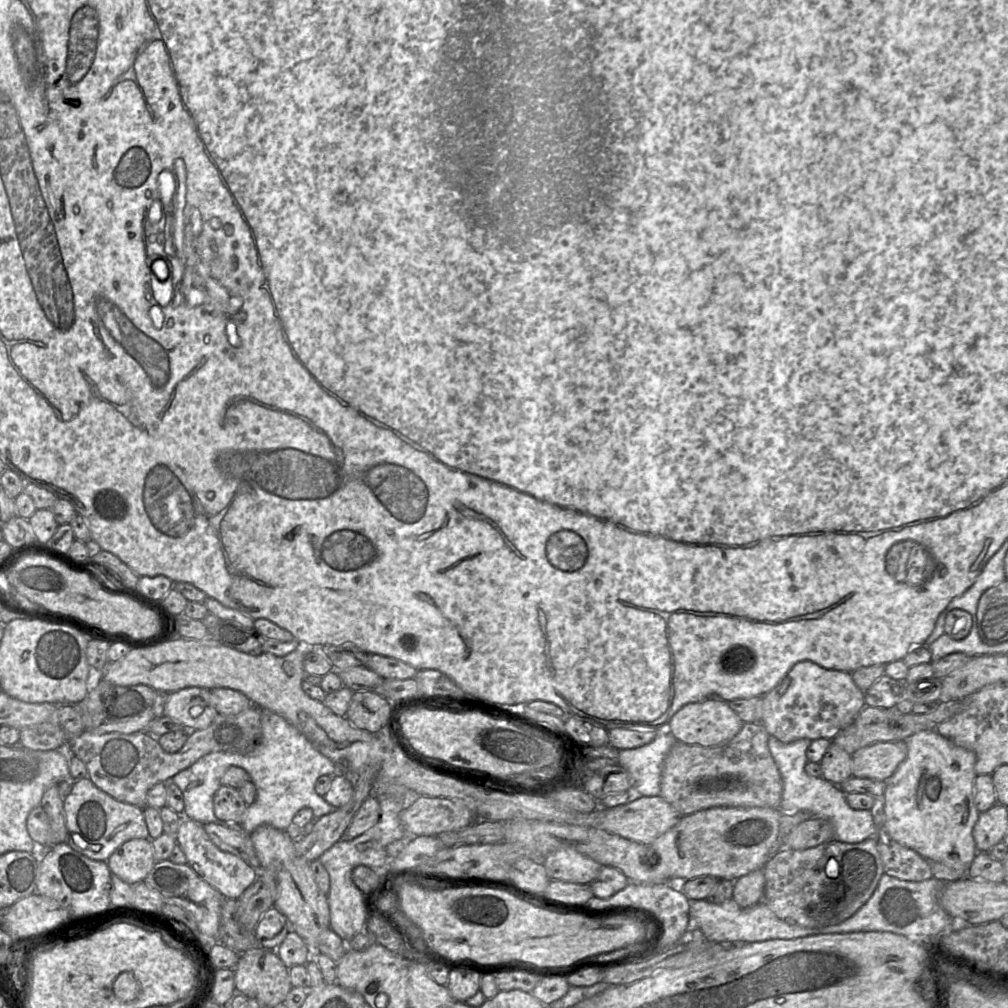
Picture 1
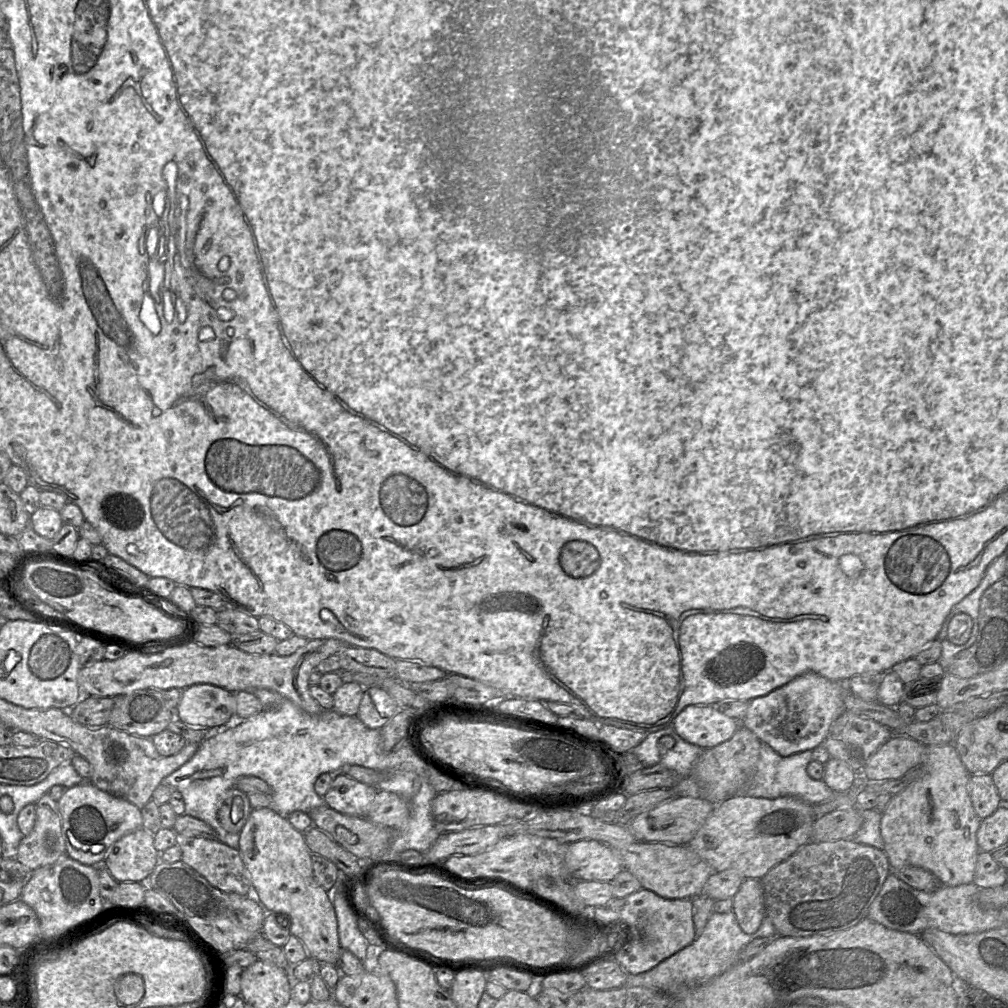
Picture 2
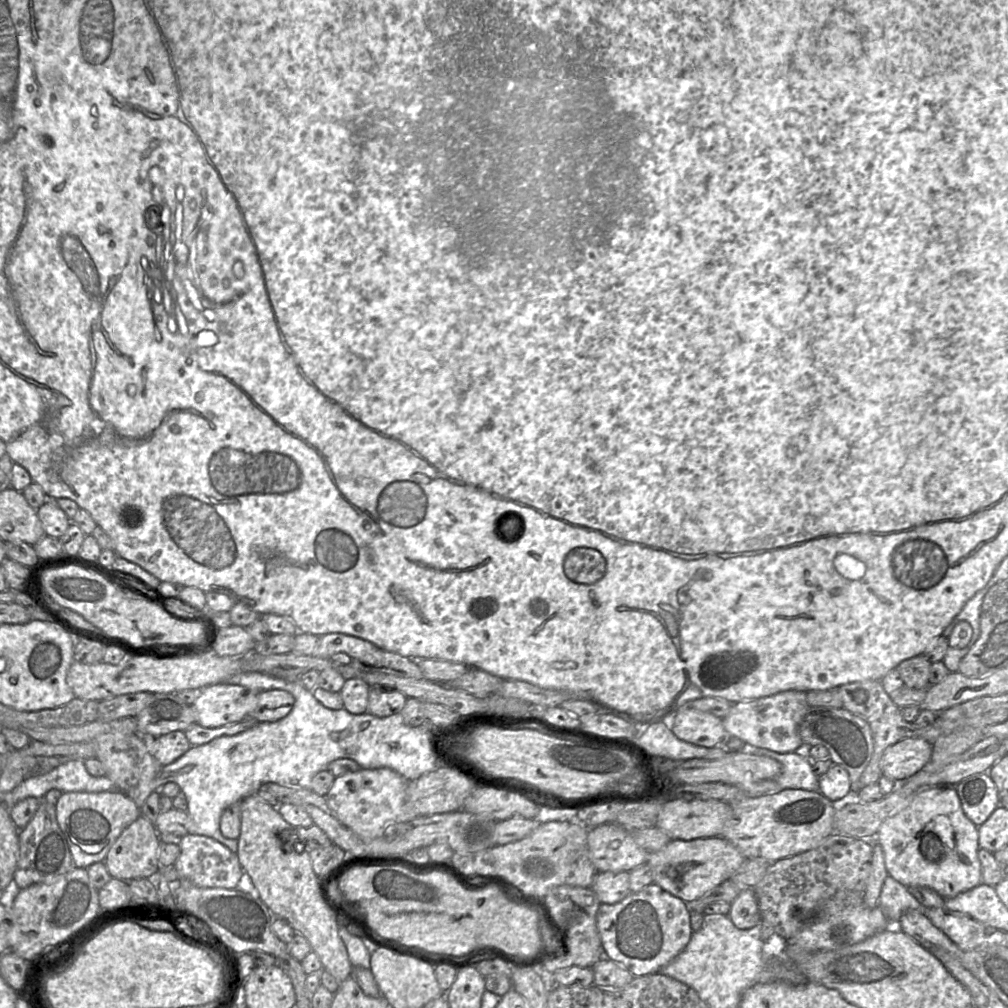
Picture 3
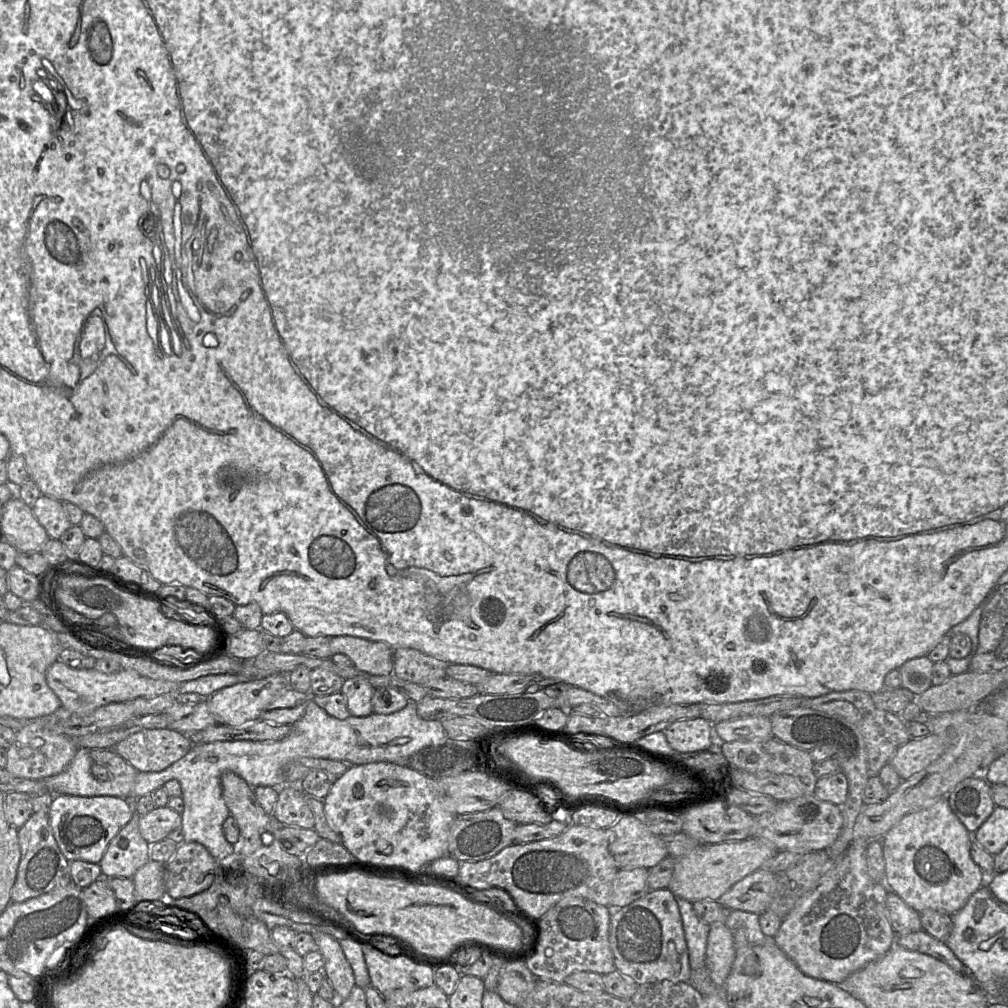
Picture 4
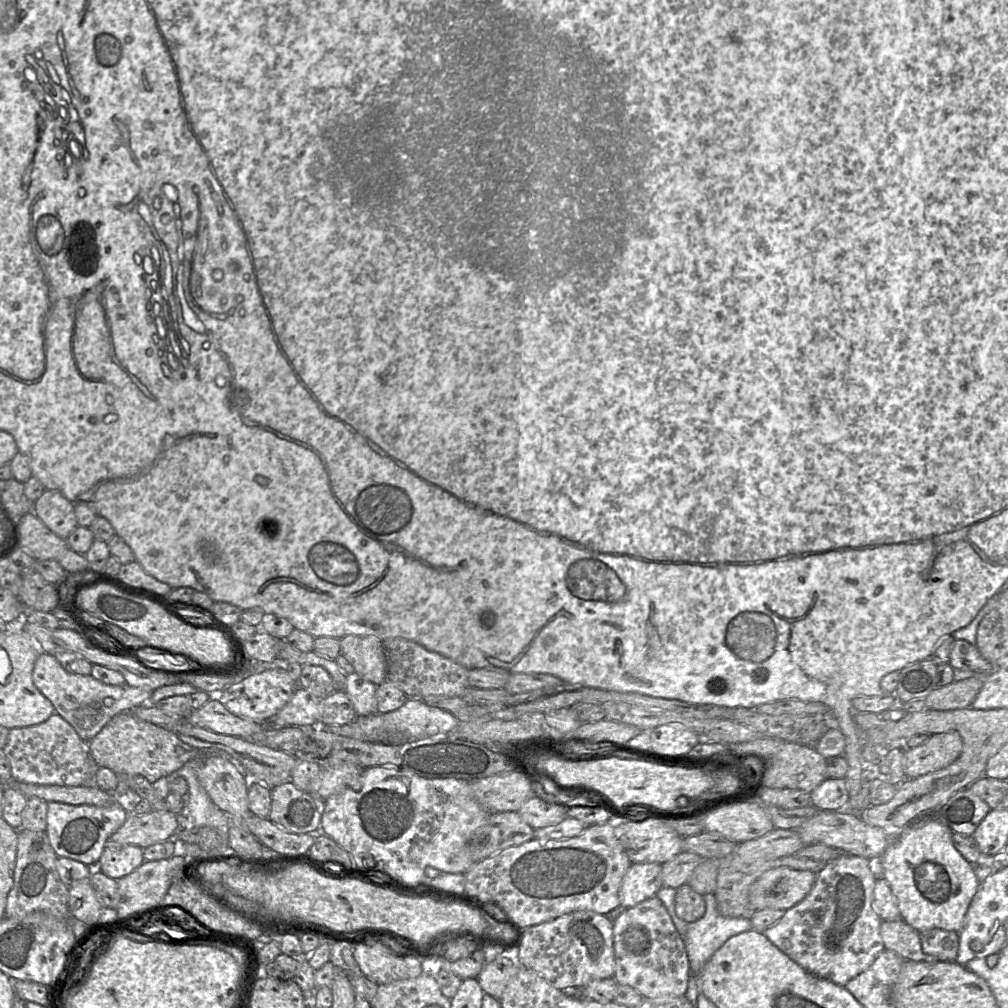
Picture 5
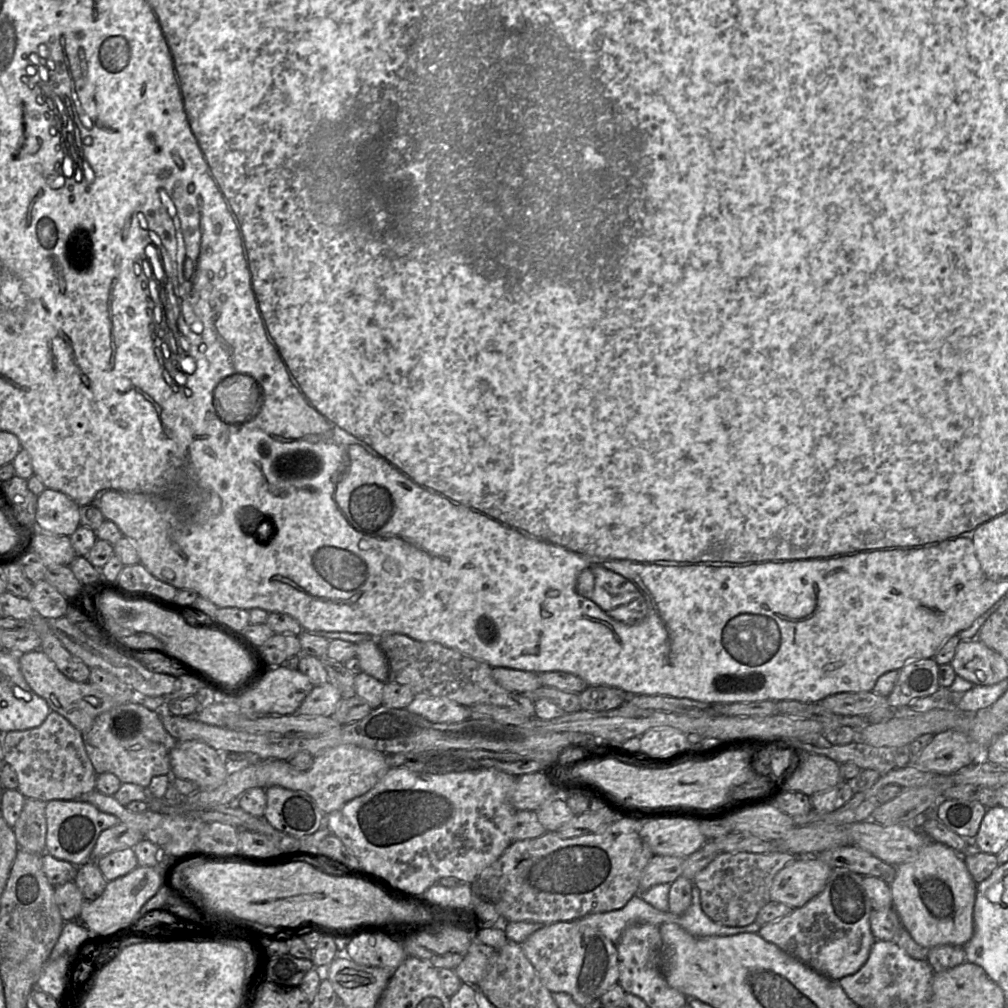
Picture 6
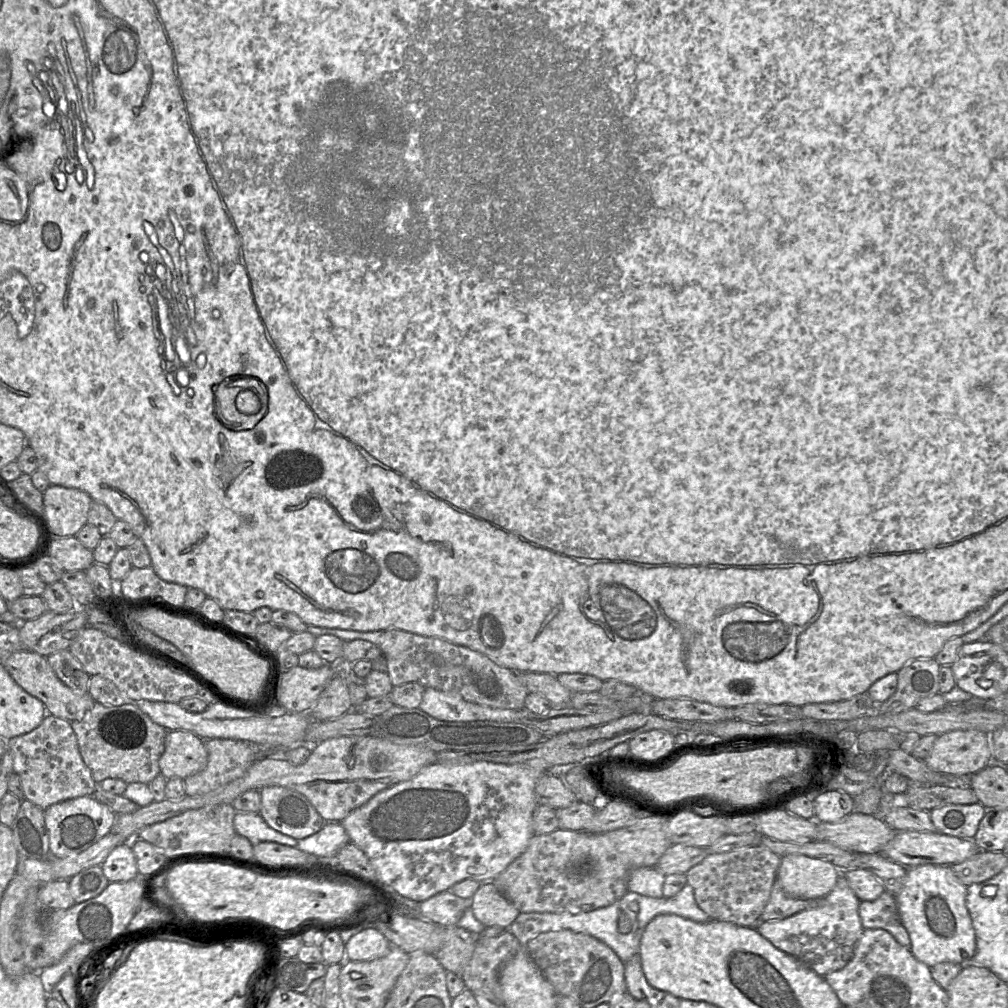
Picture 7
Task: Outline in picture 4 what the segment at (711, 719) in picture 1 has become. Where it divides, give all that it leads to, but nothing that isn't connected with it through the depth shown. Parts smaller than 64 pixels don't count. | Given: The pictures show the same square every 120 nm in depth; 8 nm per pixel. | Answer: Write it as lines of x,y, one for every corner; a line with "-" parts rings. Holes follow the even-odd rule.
697,717
678,720
663,730
670,747
679,754
707,750
724,743
713,730
713,724

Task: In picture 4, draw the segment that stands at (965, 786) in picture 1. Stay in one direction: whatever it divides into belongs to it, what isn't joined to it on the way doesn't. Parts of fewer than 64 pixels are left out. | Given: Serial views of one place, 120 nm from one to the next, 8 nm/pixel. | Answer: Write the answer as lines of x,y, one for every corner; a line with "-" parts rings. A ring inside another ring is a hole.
948,797
904,816
881,839
885,861
885,885
917,912
933,909
952,916
962,909
981,887
988,887
989,876
972,860
972,835
953,813

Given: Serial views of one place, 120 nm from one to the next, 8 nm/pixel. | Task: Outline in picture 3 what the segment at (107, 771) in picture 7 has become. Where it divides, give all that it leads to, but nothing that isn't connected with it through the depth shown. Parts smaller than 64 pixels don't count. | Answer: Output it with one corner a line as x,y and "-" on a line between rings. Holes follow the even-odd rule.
176,730
161,736
141,735
148,752
166,766
184,755
191,744
184,731

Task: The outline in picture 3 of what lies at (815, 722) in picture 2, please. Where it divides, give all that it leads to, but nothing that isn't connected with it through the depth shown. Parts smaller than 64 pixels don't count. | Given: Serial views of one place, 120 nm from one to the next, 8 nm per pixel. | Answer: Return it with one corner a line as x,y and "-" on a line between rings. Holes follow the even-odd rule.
788,690
767,697
734,703
728,714
722,718
722,723
727,737
740,739
749,747
788,753
803,746
798,727
810,710
806,692

